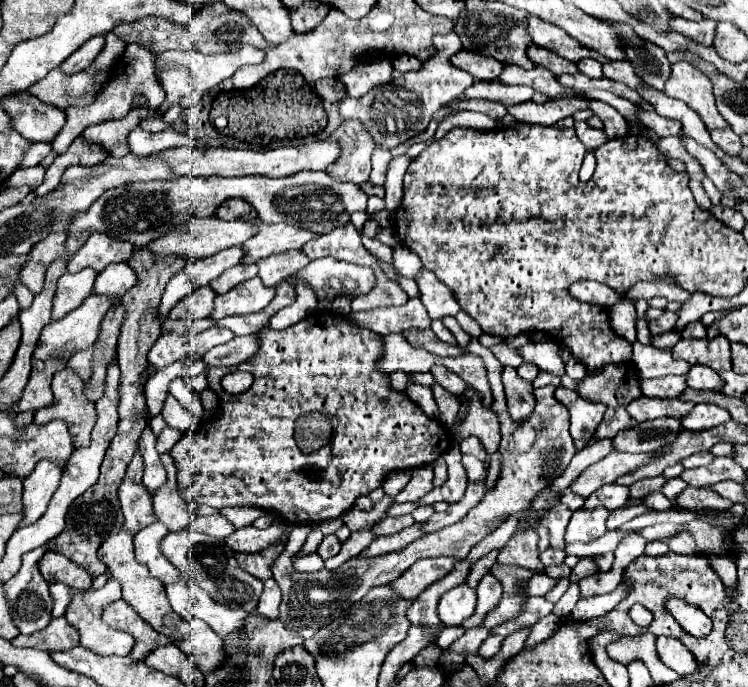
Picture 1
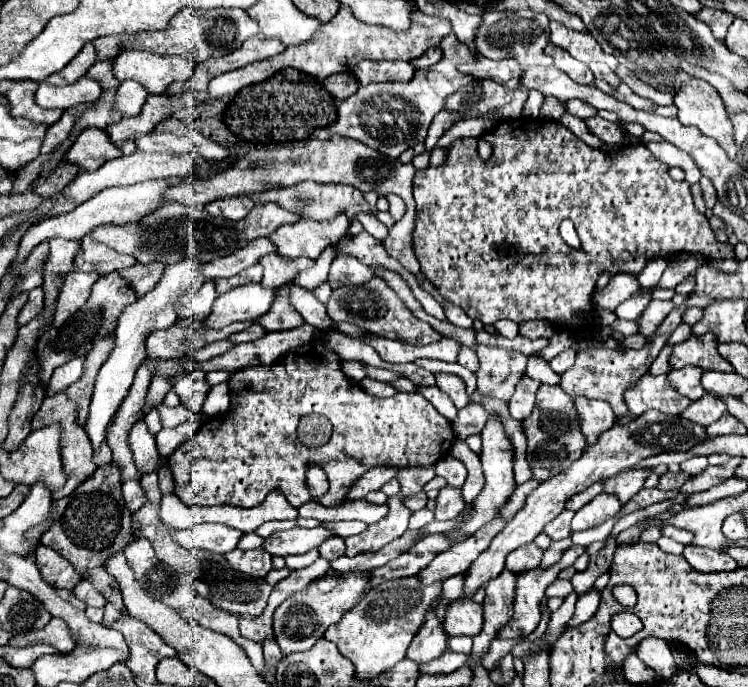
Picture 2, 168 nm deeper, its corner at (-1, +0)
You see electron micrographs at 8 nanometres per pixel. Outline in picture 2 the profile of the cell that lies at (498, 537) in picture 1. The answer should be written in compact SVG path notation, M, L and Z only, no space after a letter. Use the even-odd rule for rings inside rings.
M457 574L457 576L443 582L445 594L443 594L441 604L437 606L437 616L441 622L443 622L443 614L445 614L445 608L449 606L449 602L455 598L461 598L461 588L465 588L465 574Z

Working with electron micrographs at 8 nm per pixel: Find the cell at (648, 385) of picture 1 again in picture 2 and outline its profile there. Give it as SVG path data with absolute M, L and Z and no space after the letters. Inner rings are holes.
M685 366L681 370L671 370L669 376L669 384L673 384L673 388L677 388L677 392L681 392L681 396L687 396L689 400L697 400L705 394L699 378L701 378L703 370L695 368L695 366Z

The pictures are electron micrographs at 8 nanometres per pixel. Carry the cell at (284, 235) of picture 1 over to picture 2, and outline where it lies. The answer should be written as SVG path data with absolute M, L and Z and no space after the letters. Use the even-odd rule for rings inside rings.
M339 214L331 222L313 222L299 220L295 224L281 226L275 230L269 240L277 248L277 254L287 258L317 258L325 246L337 242L349 228L349 220L345 214Z

